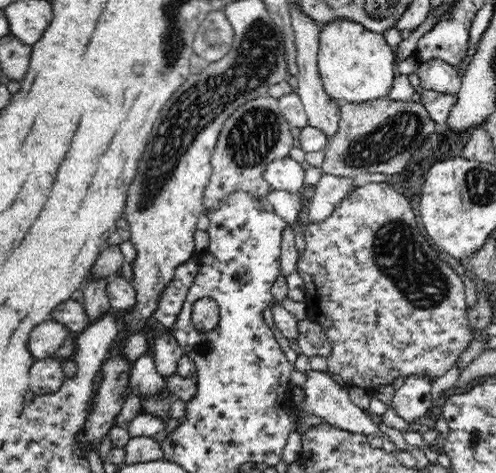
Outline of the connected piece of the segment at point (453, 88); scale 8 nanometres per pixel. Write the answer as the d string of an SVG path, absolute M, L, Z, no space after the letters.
M432 59L420 62L416 73L421 80L422 88L444 94L458 95L462 79L454 65L440 59Z

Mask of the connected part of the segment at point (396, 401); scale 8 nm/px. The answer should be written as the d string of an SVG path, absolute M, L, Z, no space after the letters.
M418 376L403 378L394 391L389 411L396 412L409 426L432 406L432 385Z

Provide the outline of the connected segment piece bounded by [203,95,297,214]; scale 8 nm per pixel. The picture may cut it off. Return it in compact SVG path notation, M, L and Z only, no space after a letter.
M260 96L242 104L224 122L212 154L212 176L203 196L203 208L207 214L218 210L234 192L245 192L258 202L266 200L273 191L272 185L264 179L266 168L274 160L286 158L294 146L297 146L297 131L289 126L288 119L278 107L277 98Z

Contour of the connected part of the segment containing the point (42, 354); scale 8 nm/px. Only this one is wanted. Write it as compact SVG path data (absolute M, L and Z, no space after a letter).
M50 319L36 325L29 338L30 351L36 359L54 357L58 348L73 332L64 323Z

